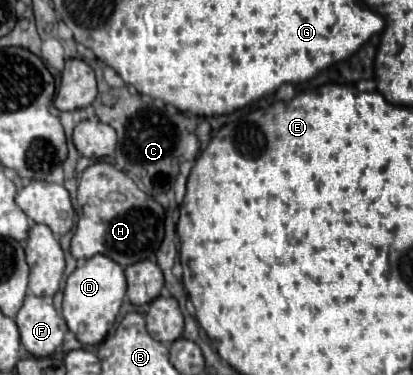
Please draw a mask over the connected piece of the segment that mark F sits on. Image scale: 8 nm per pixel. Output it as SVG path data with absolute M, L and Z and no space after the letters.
M34 294L26 296L20 312L16 314L16 324L22 346L36 358L52 356L68 330L52 302Z

